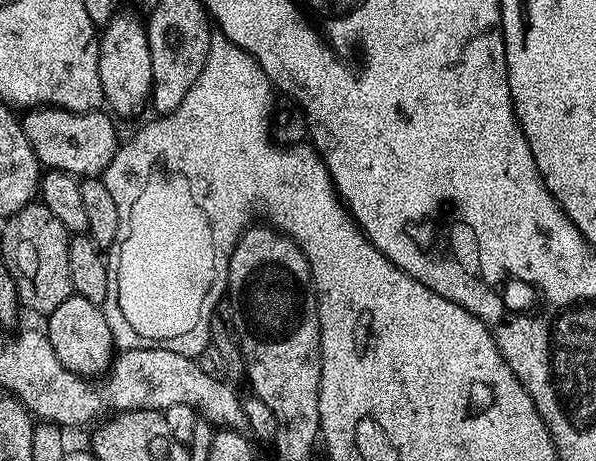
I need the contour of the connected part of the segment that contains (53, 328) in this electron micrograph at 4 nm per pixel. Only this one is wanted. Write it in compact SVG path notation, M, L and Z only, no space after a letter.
M74 294L67 298L67 302L63 302L63 306L47 316L51 350L55 350L59 362L63 362L67 370L86 378L97 378L108 372L115 359L113 328L101 311L98 305L87 302L87 298Z

